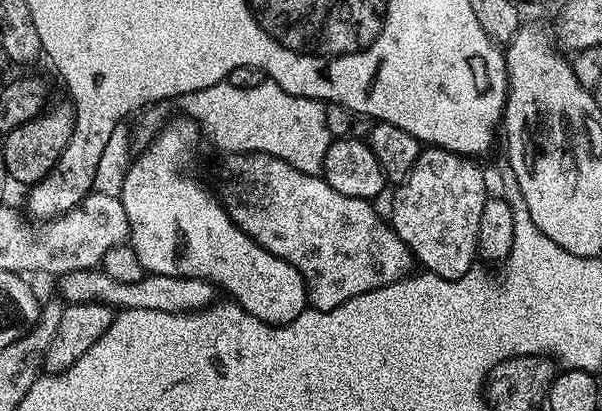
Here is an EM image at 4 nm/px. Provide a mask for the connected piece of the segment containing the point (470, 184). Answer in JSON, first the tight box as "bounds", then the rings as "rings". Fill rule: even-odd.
{"bounds":[393,145,487,278],"rings":[[[426,145],[411,172],[393,194],[393,231],[426,271],[440,278],[461,278],[478,257],[479,216],[487,197],[485,178],[472,157]]]}

